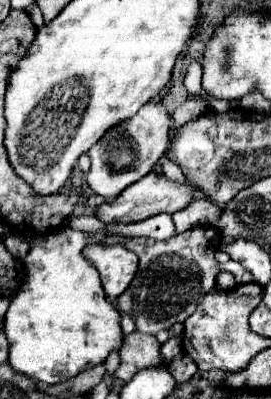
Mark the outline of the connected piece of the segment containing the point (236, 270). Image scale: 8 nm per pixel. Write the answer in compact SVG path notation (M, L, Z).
M229 260L224 264L220 264L220 272L227 271L230 272L236 280L238 285L247 284L253 282L253 277L250 272L245 270L240 263L233 260Z

